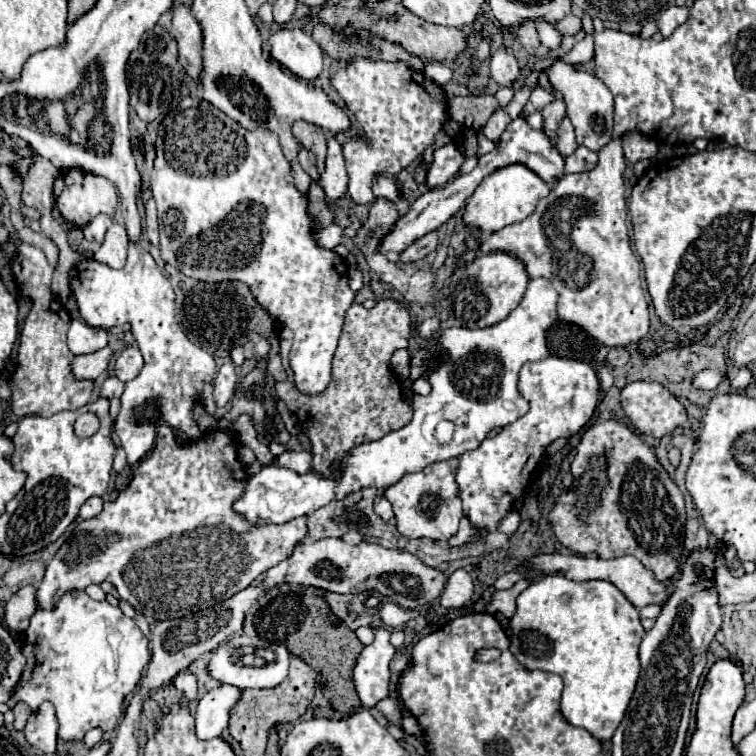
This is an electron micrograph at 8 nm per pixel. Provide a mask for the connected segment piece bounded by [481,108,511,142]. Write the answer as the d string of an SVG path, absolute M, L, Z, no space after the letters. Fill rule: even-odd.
M499 108L499 110L495 110L495 112L491 114L491 118L487 120L487 124L481 128L481 132L483 132L489 140L497 142L509 122L511 122L511 116L509 116L503 108Z

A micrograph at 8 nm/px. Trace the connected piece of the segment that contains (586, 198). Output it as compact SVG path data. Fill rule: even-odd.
M615 138L603 150L599 150L599 164L593 170L581 174L565 174L559 180L559 184L551 190L551 194L539 200L531 216L527 216L523 222L515 222L501 228L499 232L493 232L483 240L479 252L465 252L461 260L471 262L475 256L493 250L505 250L511 256L517 256L525 262L531 278L545 276L555 284L559 302L563 302L565 322L585 328L595 340L599 340L605 346L627 346L631 342L639 342L649 332L649 314L647 314L647 298L639 284L641 264L631 250L631 240L627 230L623 172L625 172L625 158L621 148L621 138Z

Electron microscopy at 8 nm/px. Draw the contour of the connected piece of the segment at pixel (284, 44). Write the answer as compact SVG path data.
M283 28L275 32L267 42L267 50L273 60L303 80L315 80L323 70L323 50L313 36L301 28Z

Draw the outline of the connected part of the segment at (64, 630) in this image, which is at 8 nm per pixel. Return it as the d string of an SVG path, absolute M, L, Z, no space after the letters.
M83 590L67 592L51 612L39 610L37 614L33 614L29 626L35 626L35 640L23 642L27 664L13 692L13 700L25 702L31 710L37 710L41 702L51 702L55 706L59 738L63 742L81 742L85 732L89 732L91 728L101 728L103 732L115 730L123 716L125 696L137 688L143 670L149 664L151 656L147 636L131 618L127 618L119 610L119 606L111 606L107 600L97 602Z

